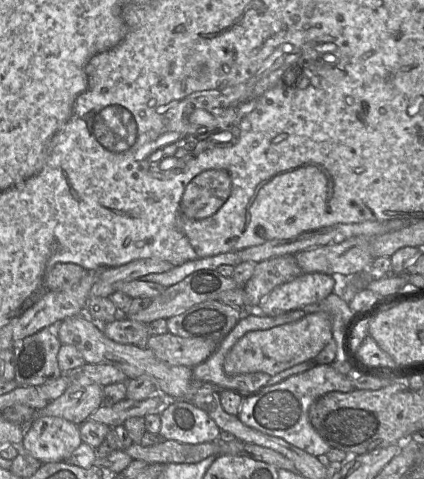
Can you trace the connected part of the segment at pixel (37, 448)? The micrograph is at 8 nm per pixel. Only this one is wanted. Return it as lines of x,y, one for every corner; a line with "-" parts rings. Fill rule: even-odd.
53,416
34,417
25,428
21,451
41,463
66,461
82,443
78,425

